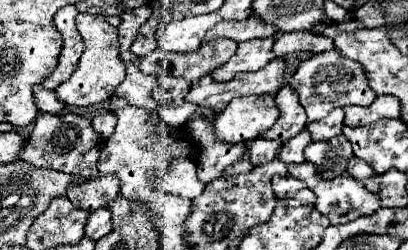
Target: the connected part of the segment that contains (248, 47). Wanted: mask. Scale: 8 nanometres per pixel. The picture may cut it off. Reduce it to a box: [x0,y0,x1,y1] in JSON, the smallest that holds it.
[211,36,277,82]

